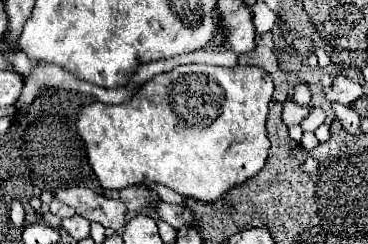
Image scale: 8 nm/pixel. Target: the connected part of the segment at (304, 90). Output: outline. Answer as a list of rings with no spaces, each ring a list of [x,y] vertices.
[[[301,83],[301,85],[295,87],[293,101],[299,103],[299,105],[309,105],[309,101],[311,101],[311,91],[309,91],[309,85],[307,85],[307,83]]]

